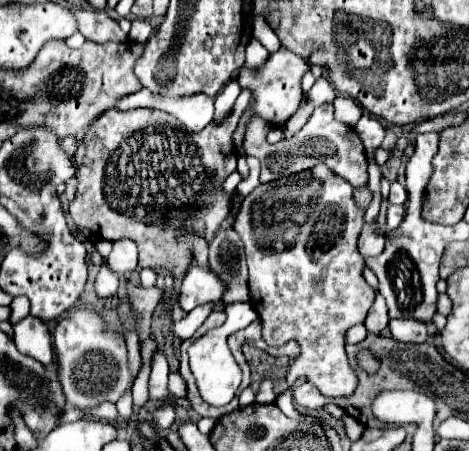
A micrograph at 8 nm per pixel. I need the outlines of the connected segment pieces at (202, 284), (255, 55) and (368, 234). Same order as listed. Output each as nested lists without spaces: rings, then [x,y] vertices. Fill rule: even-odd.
[[[191,265],[189,273],[185,275],[183,285],[181,285],[181,307],[185,311],[191,311],[203,303],[211,303],[211,301],[219,303],[223,299],[225,291],[227,291],[227,287],[213,273],[213,269],[201,267],[201,265]]]
[[[251,39],[245,51],[245,67],[261,69],[265,65],[265,57],[269,57],[269,51],[257,39]]]
[[[365,225],[359,237],[359,253],[361,257],[377,257],[379,253],[383,253],[383,237],[377,235],[377,225]]]

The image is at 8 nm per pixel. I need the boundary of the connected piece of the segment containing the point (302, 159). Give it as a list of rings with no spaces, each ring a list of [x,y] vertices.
[[[321,105],[315,109],[315,113],[309,117],[307,125],[295,133],[289,139],[281,139],[275,145],[269,145],[265,141],[265,135],[269,132],[271,126],[263,119],[253,117],[251,123],[247,125],[245,131],[245,153],[253,155],[261,161],[261,183],[275,181],[279,177],[287,177],[291,173],[299,173],[303,169],[311,169],[317,163],[329,165],[339,177],[347,179],[353,187],[365,185],[367,183],[367,159],[361,141],[357,139],[355,129],[335,121],[333,117],[333,105]]]

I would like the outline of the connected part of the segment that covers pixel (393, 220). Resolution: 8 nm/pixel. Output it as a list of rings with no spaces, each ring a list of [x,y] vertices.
[[[393,203],[387,205],[387,225],[389,225],[389,229],[395,229],[403,221],[403,217],[405,217],[403,205],[393,205]]]

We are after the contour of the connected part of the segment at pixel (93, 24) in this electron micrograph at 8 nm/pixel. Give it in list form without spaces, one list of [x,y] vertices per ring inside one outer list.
[[[81,9],[75,11],[79,17],[79,31],[85,35],[85,39],[93,43],[125,43],[127,35],[119,29],[119,23],[111,19],[105,11],[93,11],[93,9]]]

